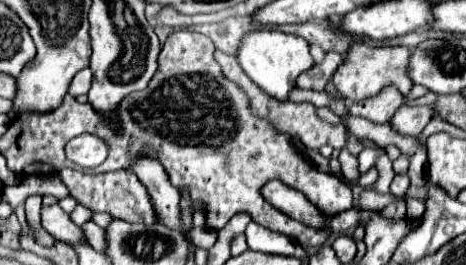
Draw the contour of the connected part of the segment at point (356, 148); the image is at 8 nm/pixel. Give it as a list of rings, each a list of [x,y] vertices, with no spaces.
[[[346,129],[346,149],[348,149],[352,155],[358,155],[362,149],[366,149],[366,145],[362,143],[360,137],[354,137],[354,133],[348,133],[348,129]]]

